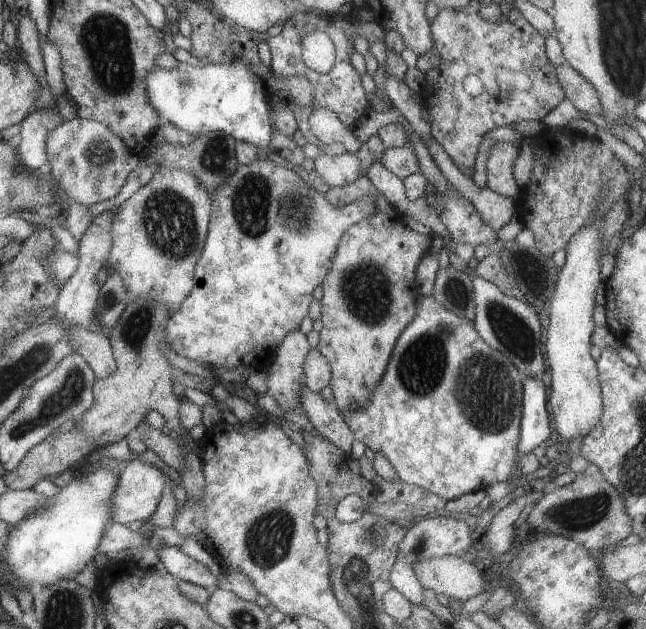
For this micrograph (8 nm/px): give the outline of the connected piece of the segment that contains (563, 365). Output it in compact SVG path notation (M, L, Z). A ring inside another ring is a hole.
M597 214L593 222L573 236L565 246L565 263L560 268L557 282L552 287L545 330L545 354L551 372L551 394L547 398L551 408L553 428L560 440L571 441L589 432L601 416L601 394L596 364L589 354L594 294L600 282L599 230L604 216Z

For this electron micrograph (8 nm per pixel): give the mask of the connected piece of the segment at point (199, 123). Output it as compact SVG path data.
M233 56L227 62L197 67L177 64L171 70L157 67L145 76L147 100L159 114L159 124L173 124L189 134L224 133L255 148L266 148L273 132L263 81Z

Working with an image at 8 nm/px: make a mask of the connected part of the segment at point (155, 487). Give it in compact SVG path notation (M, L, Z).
M137 458L127 462L113 492L113 521L125 526L135 520L147 522L156 511L165 483L166 477L154 466Z

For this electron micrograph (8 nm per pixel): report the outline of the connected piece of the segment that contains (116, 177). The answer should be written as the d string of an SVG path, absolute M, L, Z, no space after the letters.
M75 117L47 130L43 144L54 184L70 202L79 202L85 207L115 197L129 172L139 165L138 155L127 150L107 126L90 119Z

